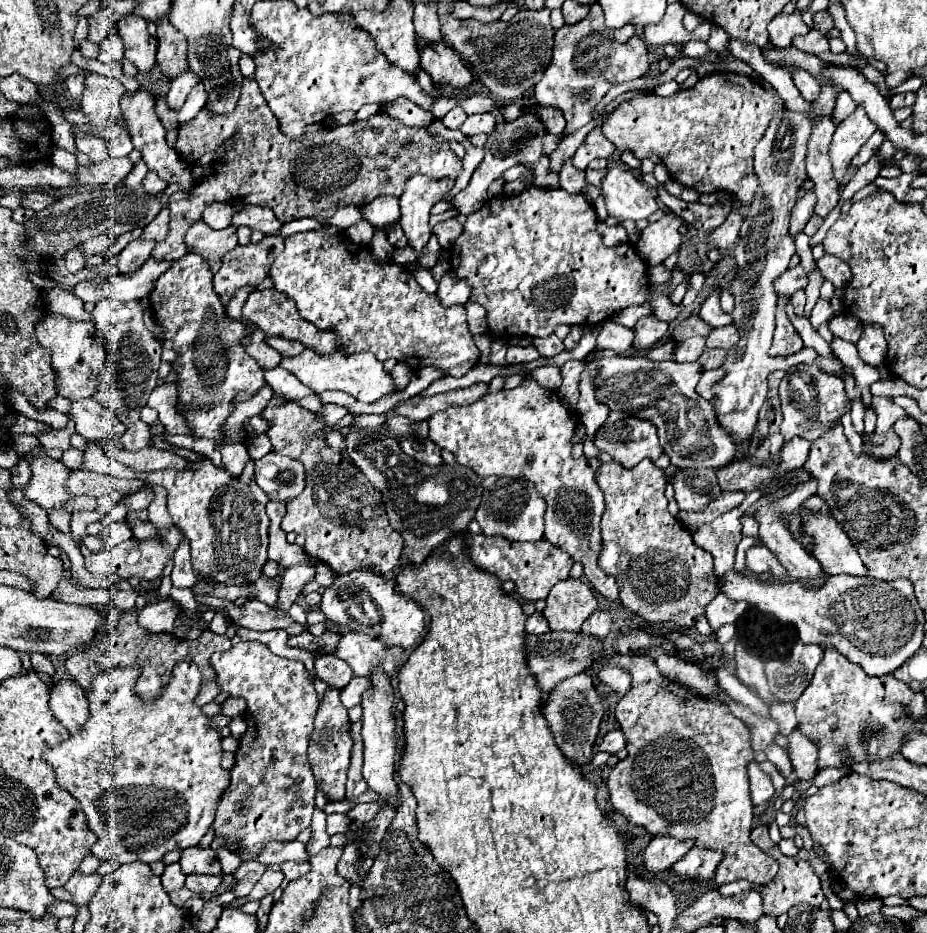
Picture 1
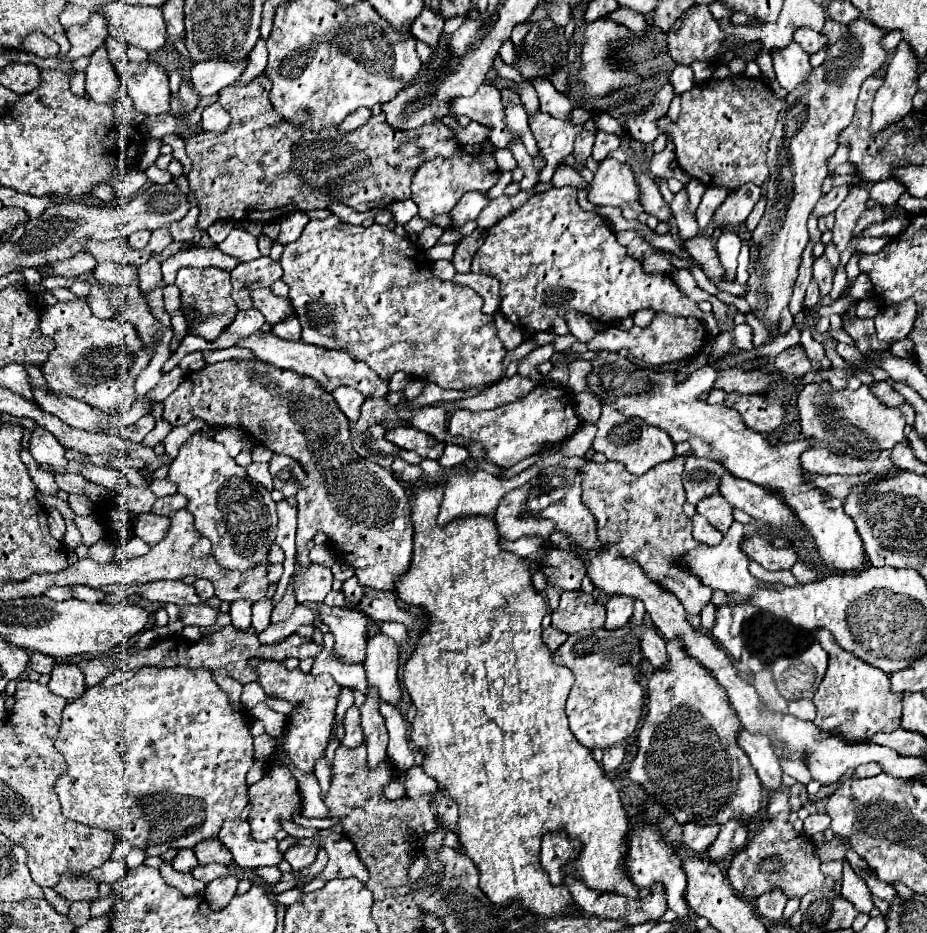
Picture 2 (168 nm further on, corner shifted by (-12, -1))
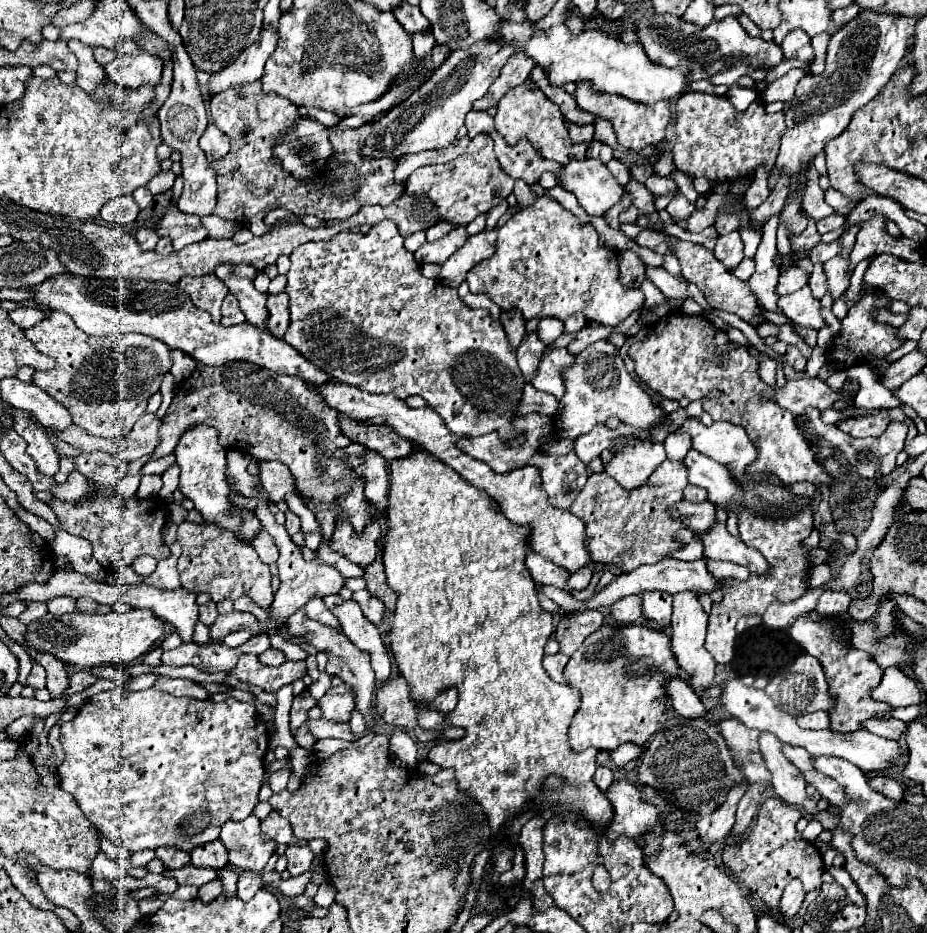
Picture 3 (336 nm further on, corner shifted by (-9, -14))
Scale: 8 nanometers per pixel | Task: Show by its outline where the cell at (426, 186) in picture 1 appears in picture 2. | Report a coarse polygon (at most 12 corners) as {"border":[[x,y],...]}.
{"border":[[492,143],[420,165],[412,201],[424,221],[498,181]]}

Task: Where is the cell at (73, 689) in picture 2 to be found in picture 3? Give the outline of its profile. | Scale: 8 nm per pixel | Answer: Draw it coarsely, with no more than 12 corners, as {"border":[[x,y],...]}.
{"border":[[49,652],[35,662],[47,672],[47,690],[61,698],[69,686],[65,664]]}

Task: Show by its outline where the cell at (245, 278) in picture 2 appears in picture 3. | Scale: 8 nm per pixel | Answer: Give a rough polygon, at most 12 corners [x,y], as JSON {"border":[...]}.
{"border":[[227,294],[223,300],[223,326],[245,322],[245,314],[237,308],[237,298]]}

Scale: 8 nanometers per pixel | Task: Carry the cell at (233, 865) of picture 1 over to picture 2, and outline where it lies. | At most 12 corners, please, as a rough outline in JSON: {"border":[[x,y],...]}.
{"border":[[278,867],[254,869],[264,883],[278,883],[280,869]]}

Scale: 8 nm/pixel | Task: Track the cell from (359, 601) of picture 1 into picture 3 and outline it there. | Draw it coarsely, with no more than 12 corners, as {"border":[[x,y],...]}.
{"border":[[359,590],[353,600],[359,602],[363,616],[373,624],[385,618],[385,606],[369,590]]}

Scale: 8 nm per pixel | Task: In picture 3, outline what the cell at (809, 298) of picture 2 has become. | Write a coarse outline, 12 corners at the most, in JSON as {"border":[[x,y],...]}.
{"border":[[823,264],[813,266],[809,288],[821,300],[827,292]]}

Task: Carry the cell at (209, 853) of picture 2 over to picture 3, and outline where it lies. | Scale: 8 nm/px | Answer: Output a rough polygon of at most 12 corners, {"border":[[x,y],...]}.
{"border":[[221,840],[191,850],[191,864],[225,868],[227,850]]}

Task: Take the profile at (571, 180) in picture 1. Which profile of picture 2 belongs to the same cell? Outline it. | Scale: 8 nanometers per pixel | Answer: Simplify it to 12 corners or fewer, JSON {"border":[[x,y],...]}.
{"border":[[582,131],[576,137],[576,165],[586,165],[592,153],[594,133]]}

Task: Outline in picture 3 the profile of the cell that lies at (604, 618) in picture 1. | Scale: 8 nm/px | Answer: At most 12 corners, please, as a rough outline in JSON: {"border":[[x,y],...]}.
{"border":[[627,596],[611,606],[611,616],[633,624],[641,616],[641,598]]}

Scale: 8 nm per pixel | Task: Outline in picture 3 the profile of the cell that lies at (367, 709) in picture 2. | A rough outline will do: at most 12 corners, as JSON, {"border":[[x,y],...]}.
{"border":[[297,610],[283,622],[329,662],[325,672],[353,686],[357,710],[373,722],[375,672],[343,630]]}

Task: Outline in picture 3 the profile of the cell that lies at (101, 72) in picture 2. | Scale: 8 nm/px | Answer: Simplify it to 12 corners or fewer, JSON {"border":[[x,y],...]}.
{"border":[[79,40],[67,42],[75,54],[77,86],[91,94],[101,80],[105,68],[93,58],[91,46]]}

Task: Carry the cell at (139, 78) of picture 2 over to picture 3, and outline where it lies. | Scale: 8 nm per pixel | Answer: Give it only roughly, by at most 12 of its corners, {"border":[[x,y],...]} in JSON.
{"border":[[143,50],[105,66],[125,88],[157,86],[163,60]]}

